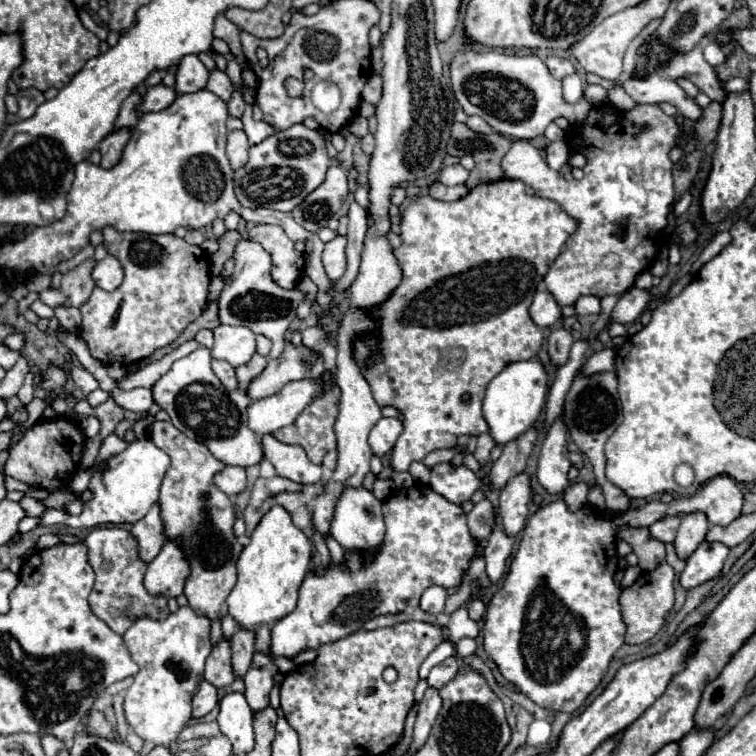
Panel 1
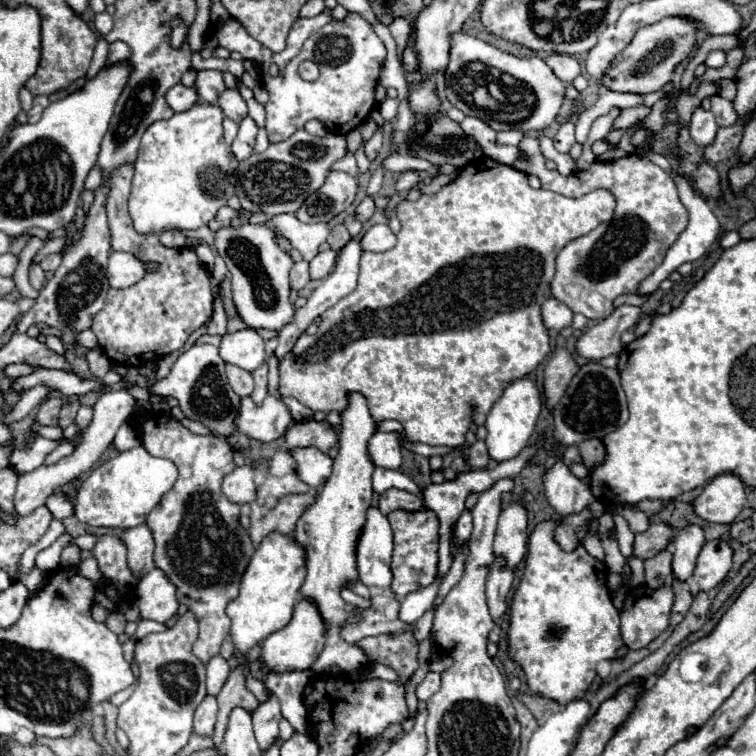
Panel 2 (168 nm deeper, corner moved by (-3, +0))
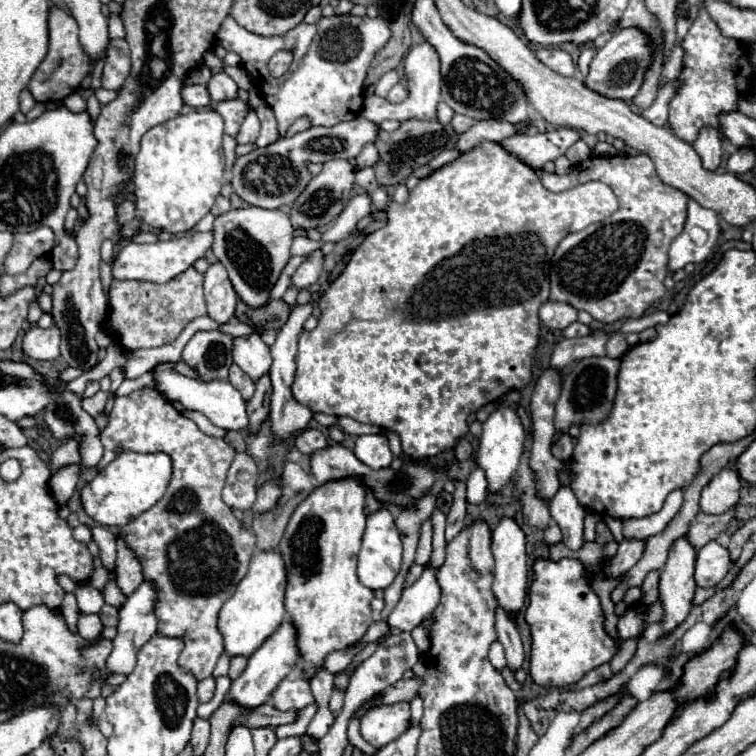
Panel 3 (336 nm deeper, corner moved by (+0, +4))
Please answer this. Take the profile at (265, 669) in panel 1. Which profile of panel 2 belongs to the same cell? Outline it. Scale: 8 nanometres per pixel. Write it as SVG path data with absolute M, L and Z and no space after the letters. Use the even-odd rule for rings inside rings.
M274 694L268 696L266 702L260 702L258 708L252 712L252 724L256 732L256 740L260 748L268 748L272 740L278 736L278 722L280 722L280 702Z

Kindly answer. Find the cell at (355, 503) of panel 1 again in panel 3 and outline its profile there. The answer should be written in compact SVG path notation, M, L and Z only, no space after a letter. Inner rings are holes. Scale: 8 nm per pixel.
M381 508L379 512L371 514L367 518L363 544L361 544L359 558L357 558L357 576L361 584L365 584L371 590L385 590L387 586L391 586L401 568L401 552L403 552L401 536L399 536L399 530L395 526L391 512L387 508Z

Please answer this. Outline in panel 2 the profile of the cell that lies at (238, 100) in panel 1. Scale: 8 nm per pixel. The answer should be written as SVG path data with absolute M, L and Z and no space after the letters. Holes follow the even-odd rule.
M244 118L240 122L240 130L238 130L238 136L234 138L232 142L232 154L236 156L238 162L250 158L254 154L254 142L256 142L256 132L258 132L258 126L254 124L252 118Z

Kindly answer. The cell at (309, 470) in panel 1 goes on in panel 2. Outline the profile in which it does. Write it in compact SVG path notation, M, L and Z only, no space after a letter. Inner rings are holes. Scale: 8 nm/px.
M294 448L290 450L296 462L296 474L312 488L322 488L332 472L332 460L318 448Z

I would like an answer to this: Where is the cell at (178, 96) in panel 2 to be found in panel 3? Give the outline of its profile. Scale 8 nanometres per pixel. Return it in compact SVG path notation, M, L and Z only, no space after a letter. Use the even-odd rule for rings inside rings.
M185 86L181 90L181 96L183 96L185 104L195 106L195 108L207 108L207 106L211 106L211 96L209 96L207 86Z

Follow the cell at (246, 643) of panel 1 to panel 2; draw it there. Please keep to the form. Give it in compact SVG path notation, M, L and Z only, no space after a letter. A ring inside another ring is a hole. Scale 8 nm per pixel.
M238 664L230 672L224 688L220 690L220 694L216 698L218 698L220 710L218 710L218 722L216 722L212 738L214 738L216 748L220 748L222 746L222 738L224 738L224 730L226 730L226 724L228 724L230 710L234 706L242 706L242 708L252 712L252 708L256 708L256 704L258 704L256 696L246 688L246 674L244 674L244 666L242 664Z

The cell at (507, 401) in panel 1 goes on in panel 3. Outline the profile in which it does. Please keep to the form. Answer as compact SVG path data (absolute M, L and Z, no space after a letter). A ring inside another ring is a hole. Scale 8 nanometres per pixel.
M515 390L505 394L501 398L501 406L483 422L483 434L481 434L481 440L479 440L477 454L475 454L475 462L477 462L479 468L483 468L487 484L489 484L487 492L491 492L491 494L503 492L503 488L513 478L513 474L519 466L519 458L523 454L525 430L523 430L523 424L521 424L517 412L515 412L517 402L519 402L519 394Z

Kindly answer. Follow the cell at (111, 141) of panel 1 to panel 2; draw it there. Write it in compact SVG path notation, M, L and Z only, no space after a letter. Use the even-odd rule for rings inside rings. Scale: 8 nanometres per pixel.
M122 164L108 176L106 212L112 232L112 250L136 254L138 260L154 264L146 276L126 290L108 290L106 306L94 316L92 332L110 362L120 366L144 366L184 346L188 336L198 330L212 314L210 272L198 262L192 248L166 248L156 234L138 234L128 216L128 194L134 166Z

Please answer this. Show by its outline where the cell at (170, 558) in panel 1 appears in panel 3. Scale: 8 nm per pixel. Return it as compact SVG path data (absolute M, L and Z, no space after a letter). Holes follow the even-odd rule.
M143 582L133 596L125 600L125 604L119 608L119 624L117 624L117 636L113 638L113 650L105 662L107 672L111 674L131 674L137 664L137 654L145 642L151 640L151 636L157 632L157 616L153 612L153 600L155 600L155 588L149 582Z

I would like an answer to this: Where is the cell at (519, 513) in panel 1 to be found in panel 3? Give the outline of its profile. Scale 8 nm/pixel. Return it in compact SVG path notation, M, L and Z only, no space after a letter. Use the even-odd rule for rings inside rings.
M503 518L493 532L493 546L491 548L493 548L493 558L495 558L493 594L497 596L505 614L509 618L515 618L517 612L525 608L525 600L527 600L529 566L527 566L527 554L525 554L525 534L511 518Z

